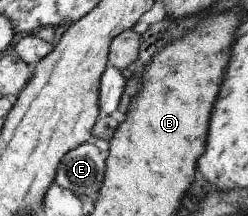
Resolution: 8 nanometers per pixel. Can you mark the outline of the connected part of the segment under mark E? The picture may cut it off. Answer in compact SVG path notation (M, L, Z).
M92 141L81 143L68 153L64 153L64 157L58 163L53 182L77 196L94 195L102 183L106 156L106 153L100 152Z

